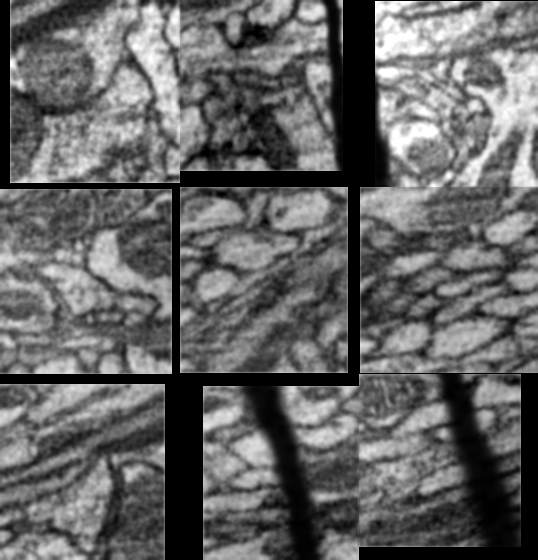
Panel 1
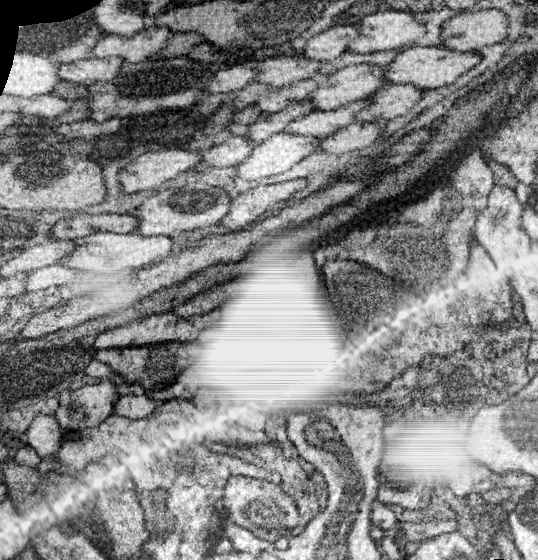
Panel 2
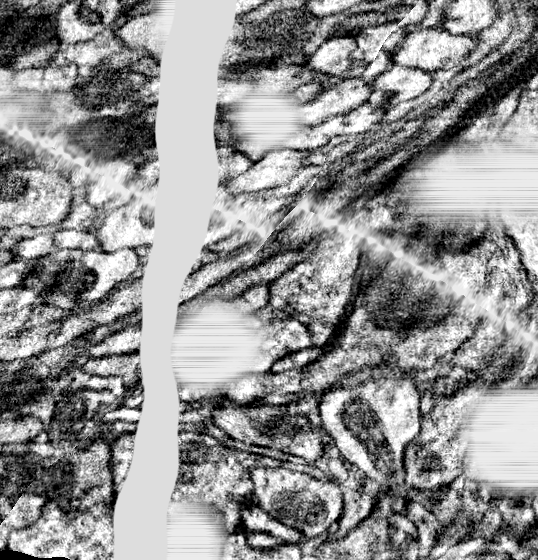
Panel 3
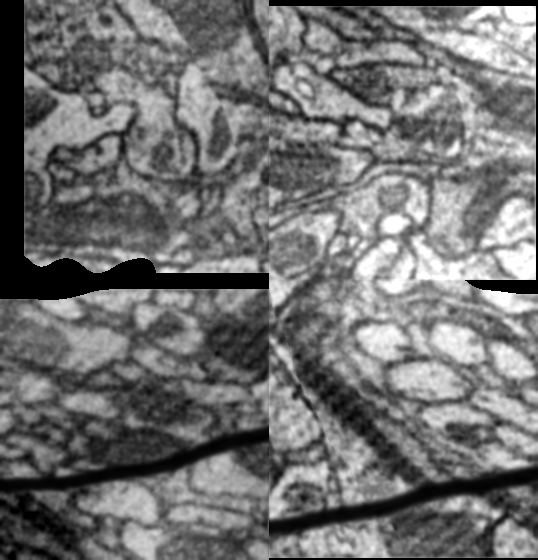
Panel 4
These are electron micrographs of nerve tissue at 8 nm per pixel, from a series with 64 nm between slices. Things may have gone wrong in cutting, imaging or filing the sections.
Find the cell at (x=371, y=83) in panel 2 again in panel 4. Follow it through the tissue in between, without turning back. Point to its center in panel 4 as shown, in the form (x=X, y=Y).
(x=505, y=408)

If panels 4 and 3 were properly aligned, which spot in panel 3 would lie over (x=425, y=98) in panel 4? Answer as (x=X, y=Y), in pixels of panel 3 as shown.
(x=94, y=384)

